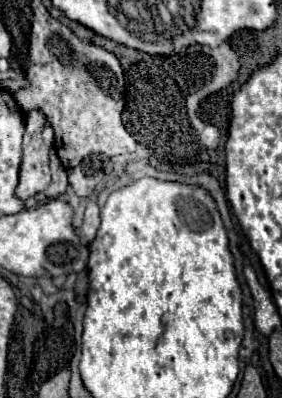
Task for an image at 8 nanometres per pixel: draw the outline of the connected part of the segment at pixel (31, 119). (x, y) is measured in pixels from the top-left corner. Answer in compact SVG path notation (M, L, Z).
M32 109L26 113L22 163L20 163L20 175L16 187L18 199L28 199L50 185L50 167L48 167L50 147L42 141L44 125L46 125L46 117L42 111Z

